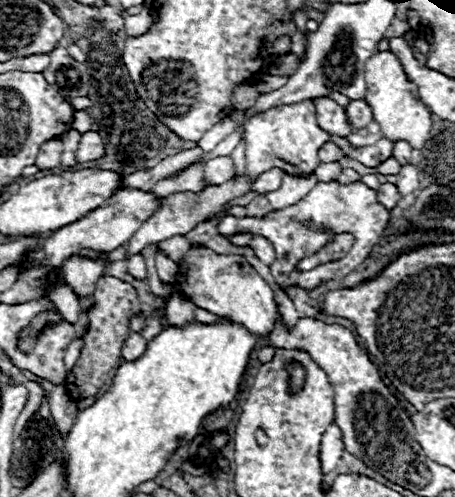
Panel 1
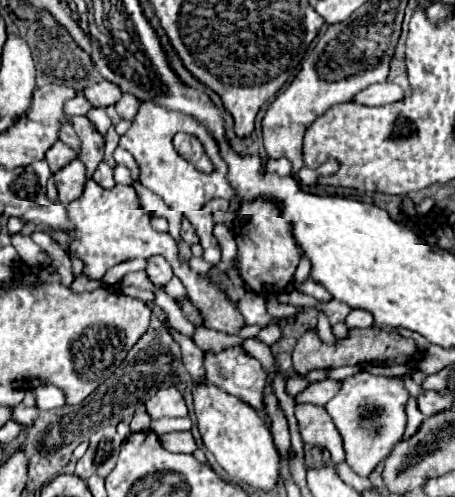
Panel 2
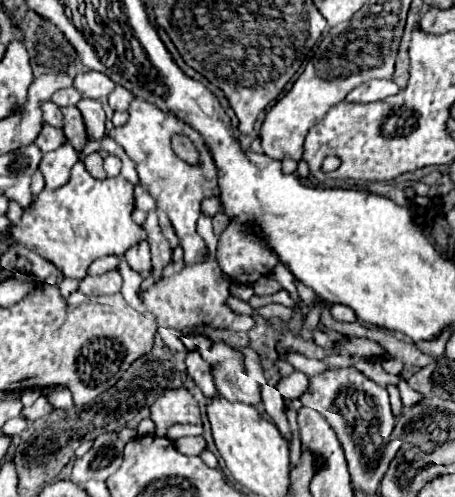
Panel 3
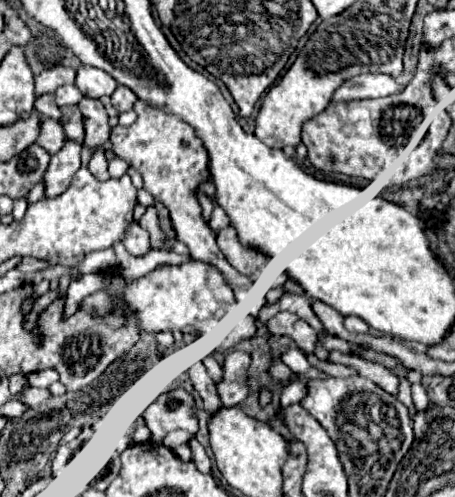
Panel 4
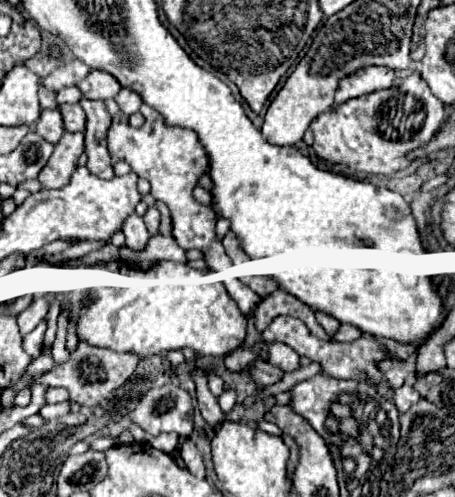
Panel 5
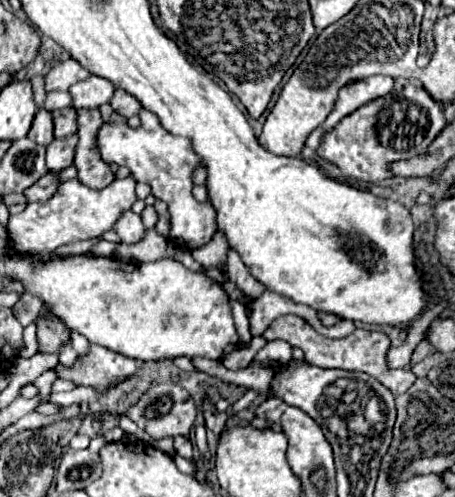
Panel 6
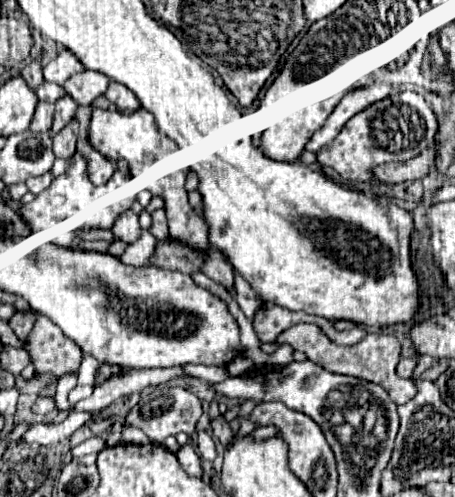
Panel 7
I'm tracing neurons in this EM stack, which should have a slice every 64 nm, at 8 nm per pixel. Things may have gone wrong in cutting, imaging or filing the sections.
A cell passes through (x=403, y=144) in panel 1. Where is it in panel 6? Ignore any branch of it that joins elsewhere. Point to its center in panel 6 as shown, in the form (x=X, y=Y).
(x=54, y=101)

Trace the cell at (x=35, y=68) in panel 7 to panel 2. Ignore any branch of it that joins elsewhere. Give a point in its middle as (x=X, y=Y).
(x=68, y=135)

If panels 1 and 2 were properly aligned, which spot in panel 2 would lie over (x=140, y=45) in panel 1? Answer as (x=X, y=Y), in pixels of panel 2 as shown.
(x=61, y=389)

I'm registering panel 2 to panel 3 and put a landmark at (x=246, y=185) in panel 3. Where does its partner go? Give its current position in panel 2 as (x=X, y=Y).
(x=246, y=183)

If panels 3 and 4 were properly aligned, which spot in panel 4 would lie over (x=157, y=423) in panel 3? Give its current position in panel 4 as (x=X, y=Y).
(x=155, y=430)

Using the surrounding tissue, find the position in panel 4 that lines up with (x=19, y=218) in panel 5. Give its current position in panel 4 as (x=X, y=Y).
(x=17, y=226)

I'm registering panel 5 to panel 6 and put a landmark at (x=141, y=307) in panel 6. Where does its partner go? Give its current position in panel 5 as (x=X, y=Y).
(x=139, y=311)

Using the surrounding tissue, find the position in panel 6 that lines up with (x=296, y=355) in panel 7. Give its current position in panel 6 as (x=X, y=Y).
(x=288, y=350)

